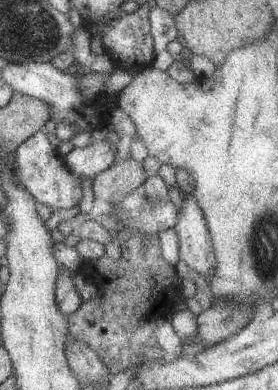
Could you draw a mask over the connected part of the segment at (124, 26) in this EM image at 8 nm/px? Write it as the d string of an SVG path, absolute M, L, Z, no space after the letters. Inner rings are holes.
M147 3L139 5L138 9L127 14L127 13L123 13L121 17L119 17L118 19L115 19L114 21L108 21L107 23L101 23L99 25L96 25L95 27L86 27L86 23L83 21L83 27L84 28L89 28L89 32L94 33L94 30L97 29L101 34L102 34L102 41L103 44L106 46L106 55L107 57L111 60L111 62L113 62L113 66L115 65L119 65L122 66L123 68L126 68L127 70L133 71L134 73L139 72L141 69L145 69L149 66L151 66L152 62L153 62L153 57L154 57L154 53L153 53L153 41L151 39L151 34L149 33L149 20L147 19L147 15L149 12L150 8L147 5Z

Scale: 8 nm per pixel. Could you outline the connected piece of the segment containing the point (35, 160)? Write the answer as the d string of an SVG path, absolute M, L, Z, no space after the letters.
M39 130L24 140L13 152L11 164L20 185L34 198L52 210L75 206L81 200L81 180L64 167L57 148L52 149L45 131Z

